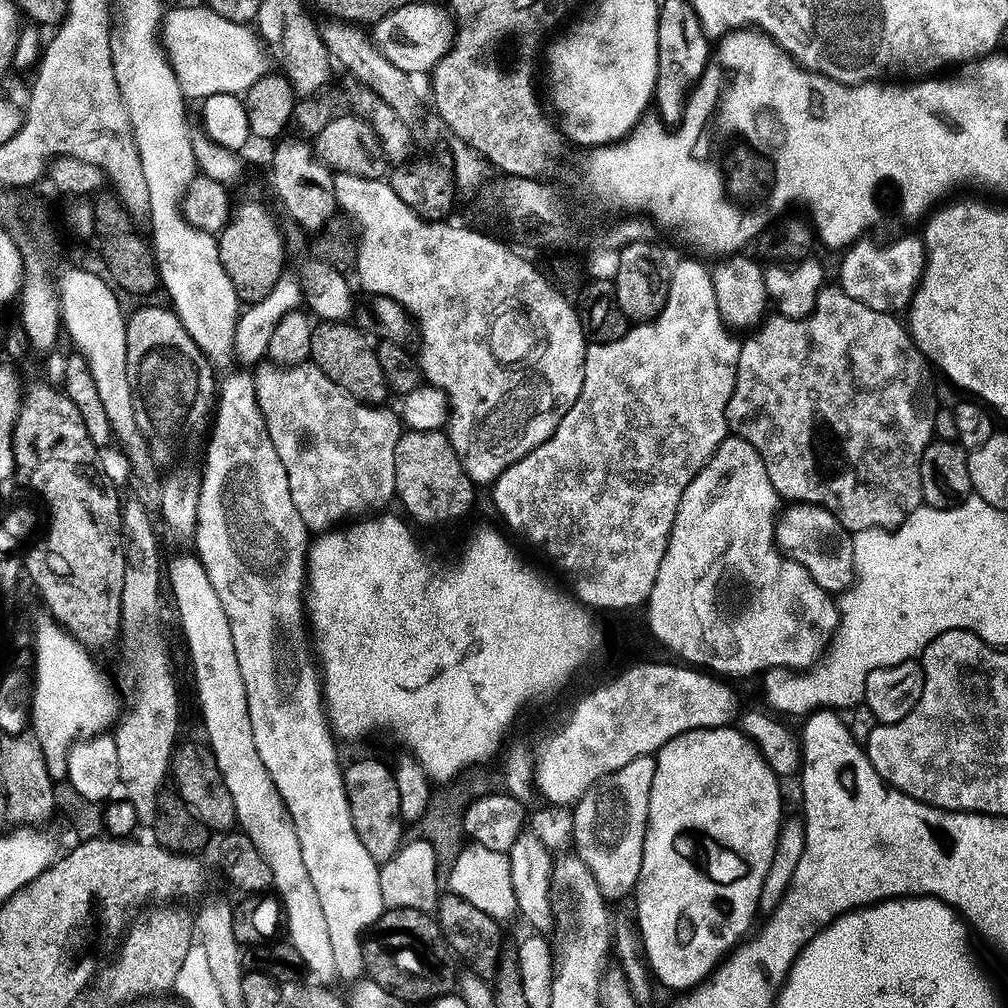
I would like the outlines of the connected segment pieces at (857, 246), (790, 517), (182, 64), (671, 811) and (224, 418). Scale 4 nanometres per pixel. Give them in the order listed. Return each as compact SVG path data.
M902 236L894 242L880 245L872 238L861 238L844 253L840 264L838 286L844 293L879 312L895 313L911 303L924 271L924 246L921 237Z
M793 503L787 508L777 517L777 547L799 562L814 578L815 584L830 594L839 594L851 587L856 570L851 533L838 522L836 515L818 504Z
M207 6L200 8L171 8L162 17L162 47L174 74L189 101L203 102L214 94L228 94L239 97L247 92L258 78L269 71L270 65L264 57L265 45L261 37L247 23L227 21Z
M739 727L703 728L687 732L666 742L666 746L662 746L660 751L655 753L655 757L656 769L654 770L654 782L650 786L650 810L642 850L642 870L638 874L638 882L634 889L634 901L636 900L634 919L636 927L640 930L640 941L644 944L644 958L648 962L651 975L659 983L661 980L668 988L687 990L695 988L697 984L708 979L712 971L720 965L720 961L749 935L753 927L752 919L758 916L762 882L766 882L766 870L770 870L778 830L786 813L784 813L784 804L780 801L781 781L762 758L760 749L740 731Z
M240 371L244 372L234 373L225 384L223 381L218 392L220 413L204 456L204 473L198 476L200 497L194 552L210 578L210 586L214 586L214 594L218 594L218 602L222 602L222 610L226 610L230 634L234 638L234 654L238 654L238 670L242 670L254 743L301 843L302 859L326 918L338 977L341 981L355 982L365 975L364 931L371 924L373 927L386 911L379 886L381 865L370 858L366 846L362 846L362 838L358 838L350 818L344 768L336 753L337 741L330 731L318 664L310 647L310 628L306 623L306 561L310 533L302 522L302 514L294 510L286 466L282 466L278 450L274 450L274 442L270 442L256 401L252 372Z

